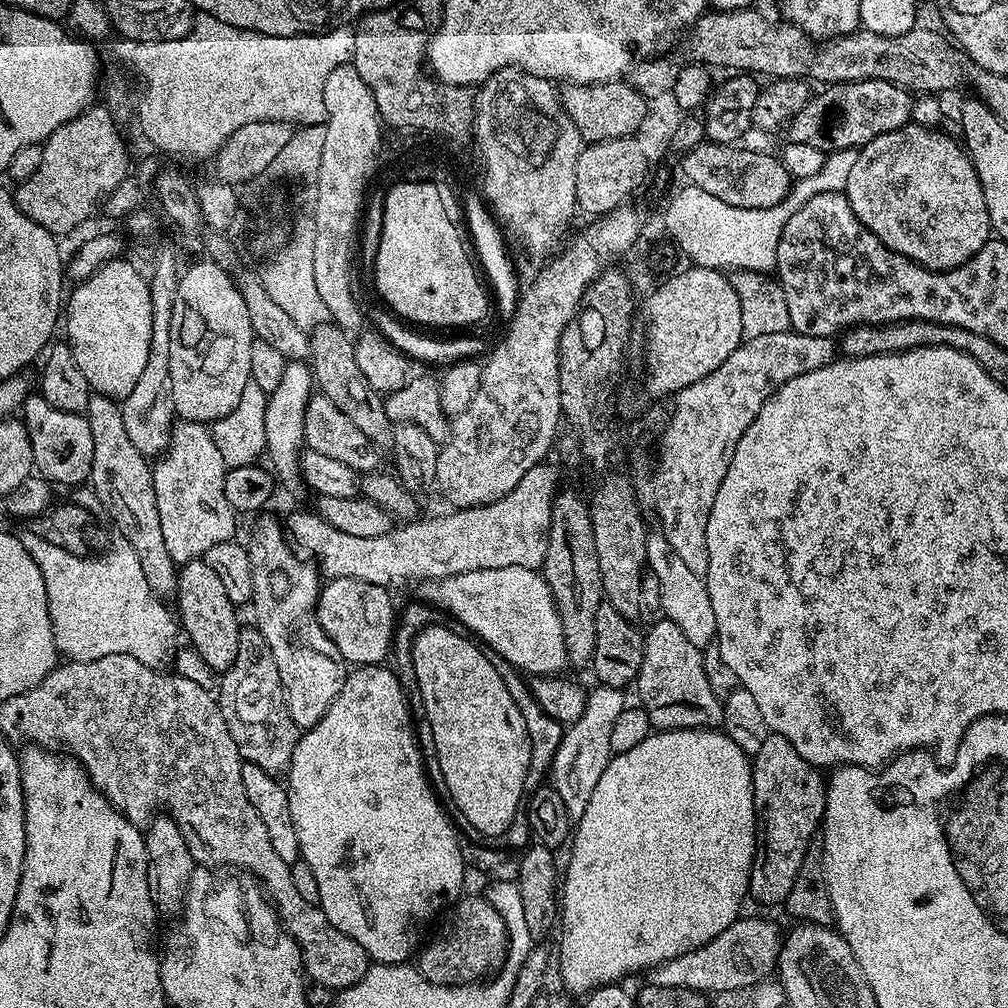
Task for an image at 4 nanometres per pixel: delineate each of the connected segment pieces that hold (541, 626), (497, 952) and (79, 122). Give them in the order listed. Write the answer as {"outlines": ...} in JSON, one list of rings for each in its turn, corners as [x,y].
{"outlines":[[[[502,566],[470,570],[441,580],[425,580],[419,588],[419,599],[425,605],[441,613],[449,612],[454,619],[461,620],[465,624],[463,627],[477,641],[506,658],[506,662],[513,664],[521,673],[555,677],[563,667],[567,667],[561,616],[550,586],[537,569]]],[[[479,896],[461,899],[447,916],[444,929],[429,944],[427,941],[423,945],[418,956],[419,970],[426,979],[435,984],[470,984],[503,965],[506,952],[504,919],[494,906],[490,906],[488,899]]],[[[93,106],[78,114],[70,122],[58,126],[42,145],[42,163],[35,174],[19,181],[15,185],[16,204],[22,214],[32,219],[38,226],[55,234],[72,232],[79,224],[84,224],[92,216],[92,211],[101,207],[104,197],[111,194],[123,180],[129,179],[128,148],[124,145],[124,136],[116,125],[117,117],[107,107]]]]}

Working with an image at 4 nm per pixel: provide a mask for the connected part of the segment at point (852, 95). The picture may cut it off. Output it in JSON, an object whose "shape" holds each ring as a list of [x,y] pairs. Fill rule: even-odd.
{"shape":[[[855,80],[849,84],[830,84],[820,90],[817,96],[815,93],[800,113],[791,120],[786,129],[786,140],[789,144],[806,142],[806,146],[818,146],[818,150],[826,154],[847,148],[859,150],[874,138],[890,130],[898,130],[903,124],[909,123],[912,119],[912,102],[913,97],[907,88],[900,88],[885,80]]]}

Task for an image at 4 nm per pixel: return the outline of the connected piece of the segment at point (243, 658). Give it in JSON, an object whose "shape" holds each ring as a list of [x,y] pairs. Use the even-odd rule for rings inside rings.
{"shape":[[[255,626],[241,627],[234,666],[222,673],[219,680],[218,703],[222,718],[230,730],[230,738],[234,738],[234,746],[238,746],[241,760],[262,766],[262,770],[274,777],[287,773],[294,746],[302,732],[296,727],[294,718],[290,718],[290,710],[284,701],[282,678],[278,678],[278,662],[274,662],[270,645]]]}

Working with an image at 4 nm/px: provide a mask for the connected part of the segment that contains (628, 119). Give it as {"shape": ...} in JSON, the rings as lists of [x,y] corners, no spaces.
{"shape":[[[623,79],[607,80],[604,84],[569,84],[559,89],[560,104],[566,110],[570,122],[580,131],[585,145],[606,142],[614,138],[635,137],[646,116],[649,101]]]}

